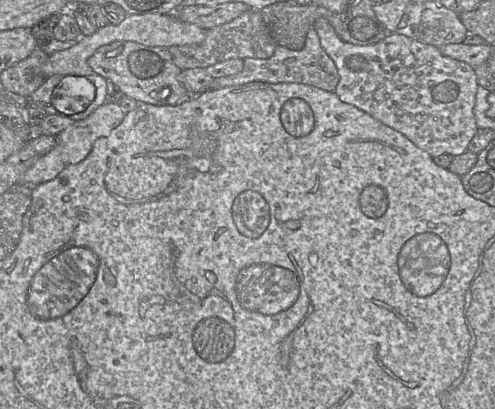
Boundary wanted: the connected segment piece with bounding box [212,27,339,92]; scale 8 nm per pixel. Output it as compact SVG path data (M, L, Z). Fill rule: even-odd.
M314 27L310 28L307 32L305 45L301 50L290 50L281 45L277 45L274 54L270 58L245 58L243 62L243 69L239 73L231 76L214 78L212 89L261 81L273 84L302 83L325 91L334 92L339 82L337 67L334 61L322 48Z

